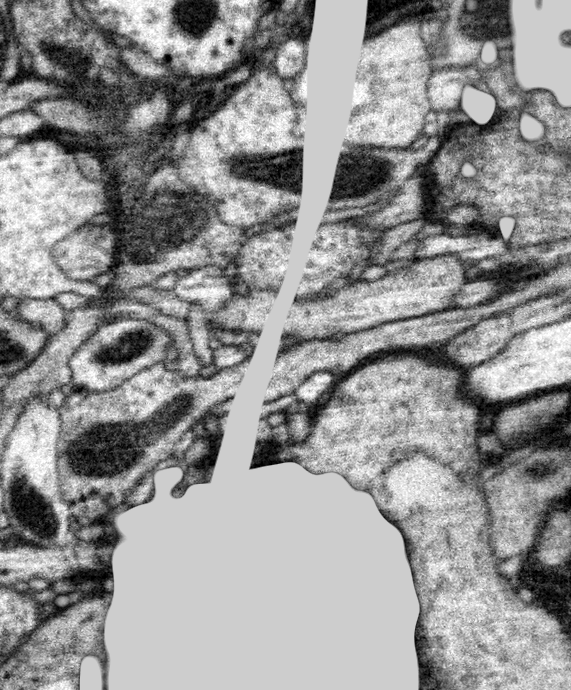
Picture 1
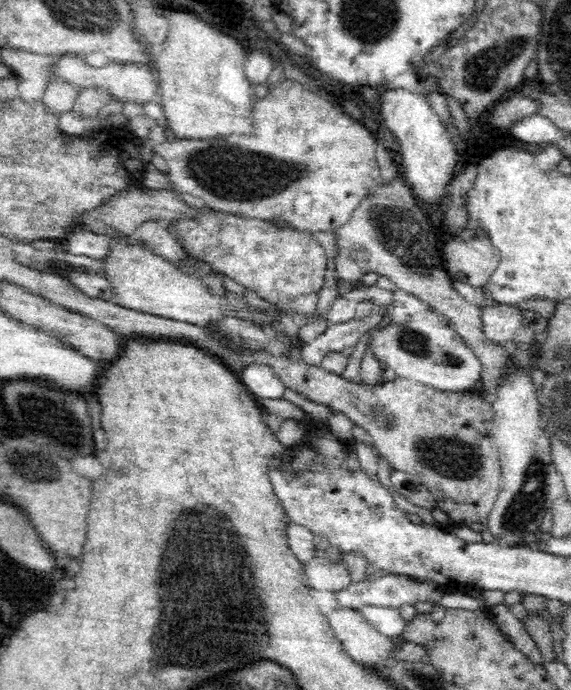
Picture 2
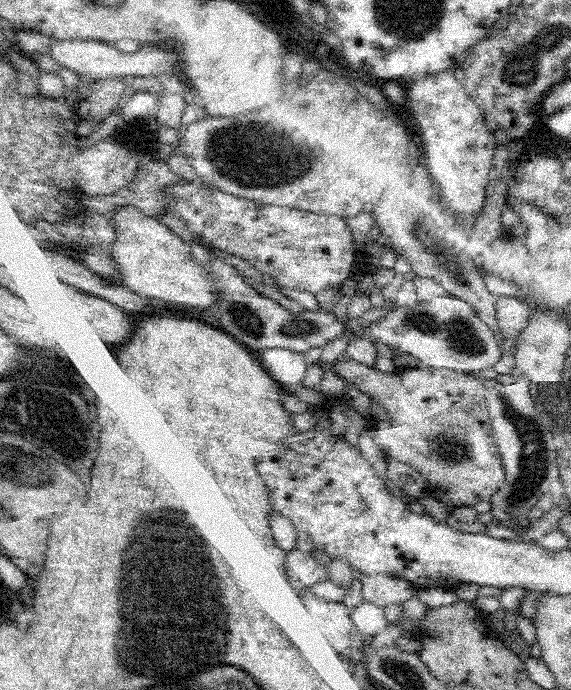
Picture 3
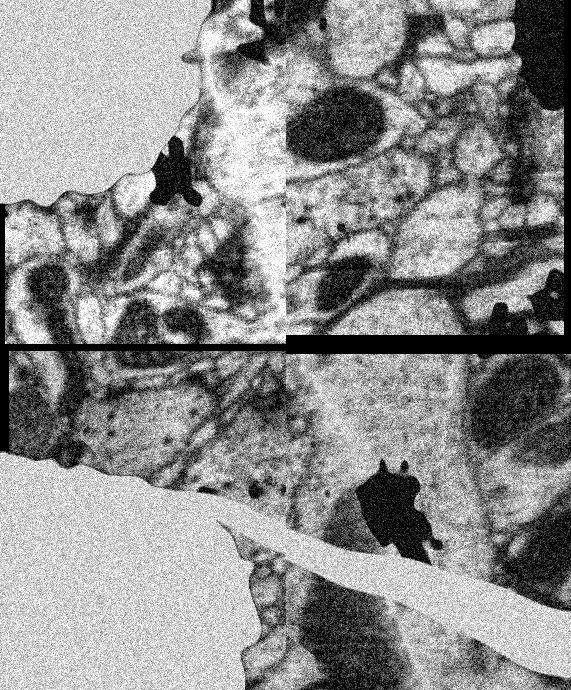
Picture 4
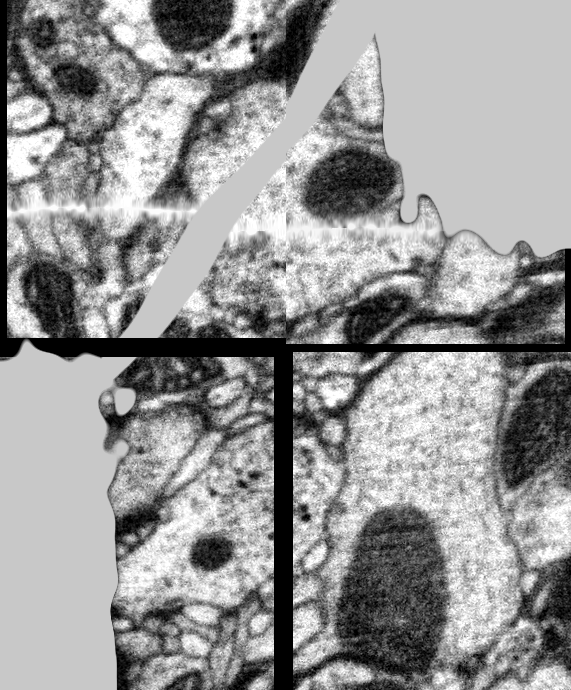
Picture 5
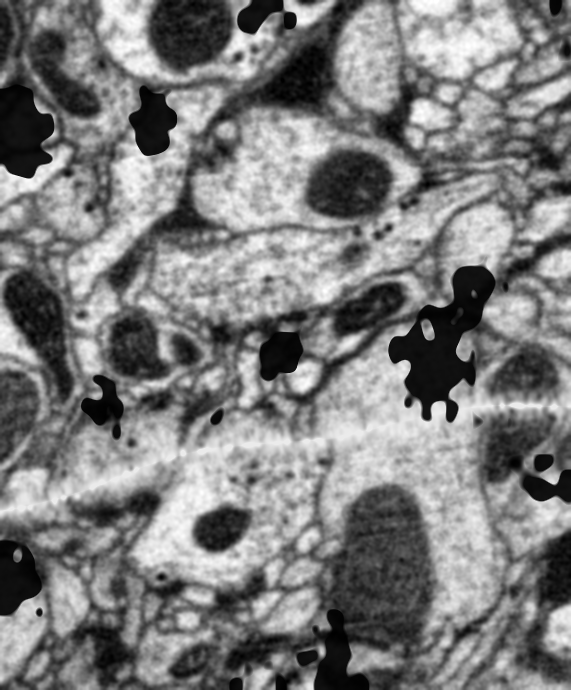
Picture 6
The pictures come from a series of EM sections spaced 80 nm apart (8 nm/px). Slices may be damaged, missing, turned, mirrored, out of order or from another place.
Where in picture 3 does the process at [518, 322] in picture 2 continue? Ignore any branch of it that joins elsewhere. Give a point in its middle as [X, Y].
[511, 313]

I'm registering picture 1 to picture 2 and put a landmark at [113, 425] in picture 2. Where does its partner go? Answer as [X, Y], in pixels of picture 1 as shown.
[468, 427]

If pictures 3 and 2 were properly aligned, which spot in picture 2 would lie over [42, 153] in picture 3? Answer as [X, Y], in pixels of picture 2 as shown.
[18, 168]

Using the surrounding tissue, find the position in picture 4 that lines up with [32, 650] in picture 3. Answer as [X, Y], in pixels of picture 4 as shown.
[487, 667]

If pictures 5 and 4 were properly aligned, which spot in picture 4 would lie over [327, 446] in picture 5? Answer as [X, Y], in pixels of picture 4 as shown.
[301, 419]

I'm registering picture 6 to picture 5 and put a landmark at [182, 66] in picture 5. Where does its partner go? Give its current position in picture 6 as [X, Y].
[180, 79]

